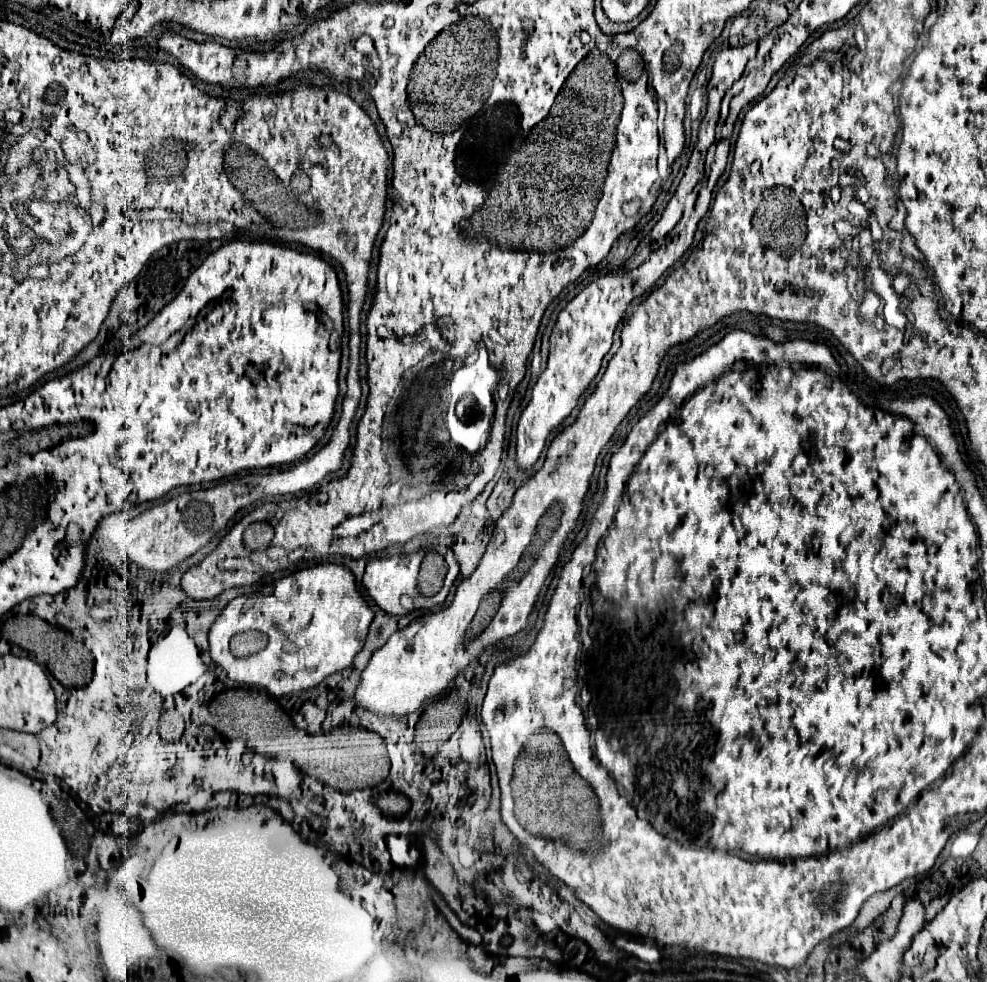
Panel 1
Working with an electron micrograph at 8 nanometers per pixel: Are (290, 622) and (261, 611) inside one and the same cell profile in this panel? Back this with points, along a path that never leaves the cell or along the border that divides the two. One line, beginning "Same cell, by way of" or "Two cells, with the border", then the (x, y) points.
Same cell, by way of (281, 621)

